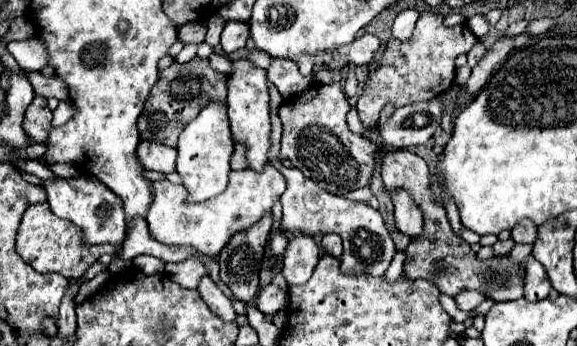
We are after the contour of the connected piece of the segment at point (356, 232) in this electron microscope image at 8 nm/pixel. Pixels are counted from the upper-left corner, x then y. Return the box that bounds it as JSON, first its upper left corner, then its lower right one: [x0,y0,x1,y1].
[268,112,396,276]

